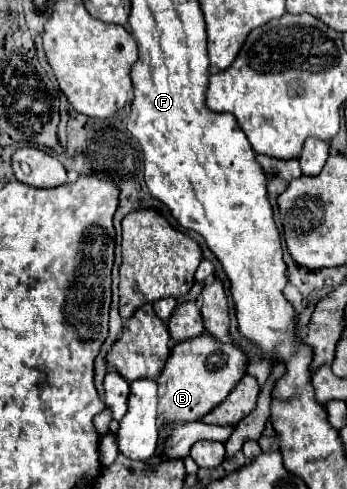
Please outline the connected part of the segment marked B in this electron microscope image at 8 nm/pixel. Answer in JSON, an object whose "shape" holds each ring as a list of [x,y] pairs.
{"shape":[[[208,334],[180,342],[172,348],[158,384],[158,428],[182,422],[194,422],[218,406],[240,382],[246,368],[246,356],[232,342],[218,342]]]}

